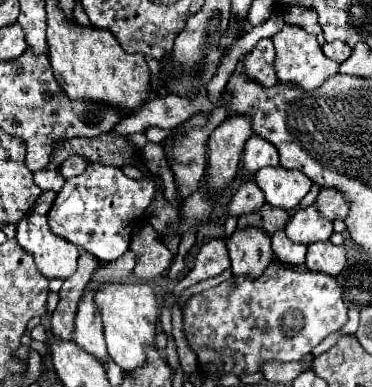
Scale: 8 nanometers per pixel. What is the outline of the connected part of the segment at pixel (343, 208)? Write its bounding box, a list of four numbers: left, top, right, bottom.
[316,187,350,221]

